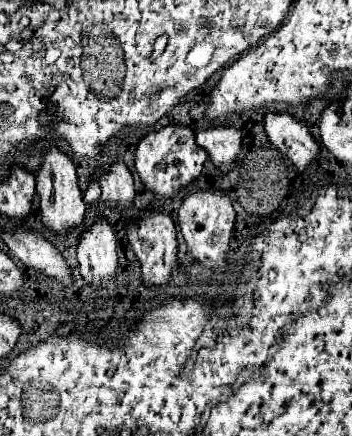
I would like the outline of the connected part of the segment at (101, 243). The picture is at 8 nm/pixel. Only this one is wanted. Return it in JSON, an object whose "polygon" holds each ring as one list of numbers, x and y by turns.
{"polygon":[[96,216,94,224,80,234,78,262,80,274,90,284,106,282,116,274,116,238,108,218]]}

